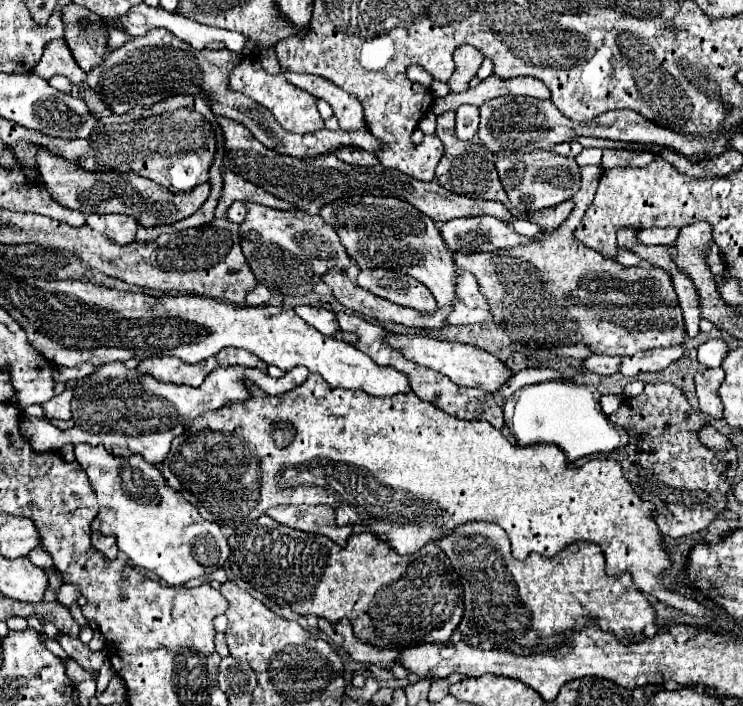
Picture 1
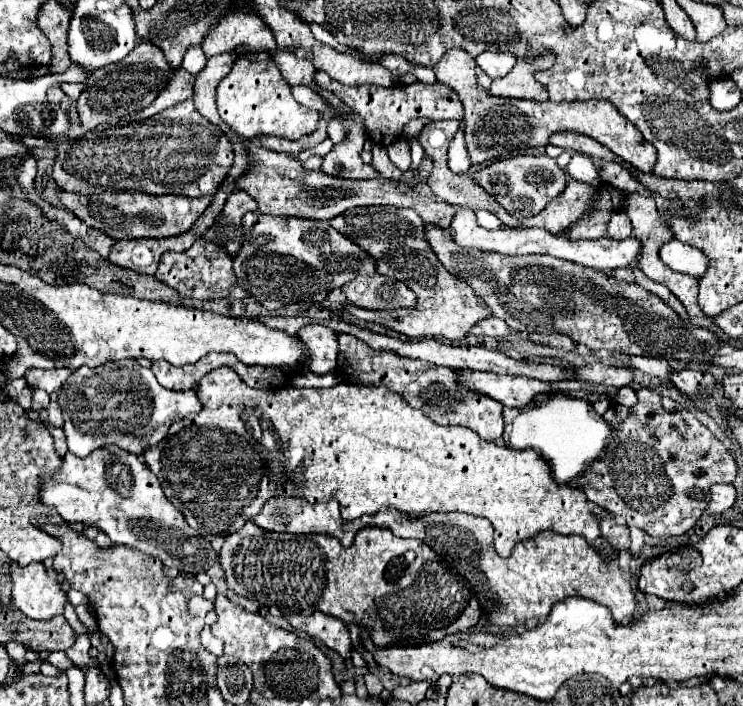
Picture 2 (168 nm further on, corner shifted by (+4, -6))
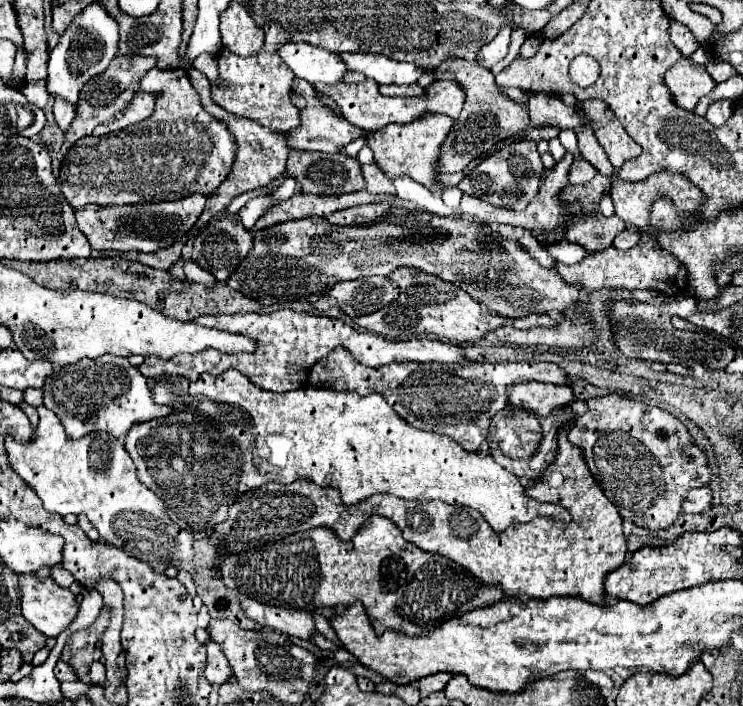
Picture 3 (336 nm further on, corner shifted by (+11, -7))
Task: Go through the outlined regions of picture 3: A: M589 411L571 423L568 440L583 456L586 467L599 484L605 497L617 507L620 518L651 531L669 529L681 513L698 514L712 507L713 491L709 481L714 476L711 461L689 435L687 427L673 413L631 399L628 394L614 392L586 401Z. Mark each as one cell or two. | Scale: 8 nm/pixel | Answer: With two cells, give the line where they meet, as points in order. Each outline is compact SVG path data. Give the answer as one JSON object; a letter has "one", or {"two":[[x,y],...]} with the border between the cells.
{"A":{"two":[[707,485],[691,488],[685,494],[681,501],[682,512]]}}

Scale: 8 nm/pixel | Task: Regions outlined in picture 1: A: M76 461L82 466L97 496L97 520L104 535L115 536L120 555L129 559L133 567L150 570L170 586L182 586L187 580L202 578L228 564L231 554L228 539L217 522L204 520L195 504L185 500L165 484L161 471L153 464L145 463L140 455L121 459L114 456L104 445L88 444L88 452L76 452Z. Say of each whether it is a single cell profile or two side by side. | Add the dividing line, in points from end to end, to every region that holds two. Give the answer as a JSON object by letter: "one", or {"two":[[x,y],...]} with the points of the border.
{"A":"one"}

